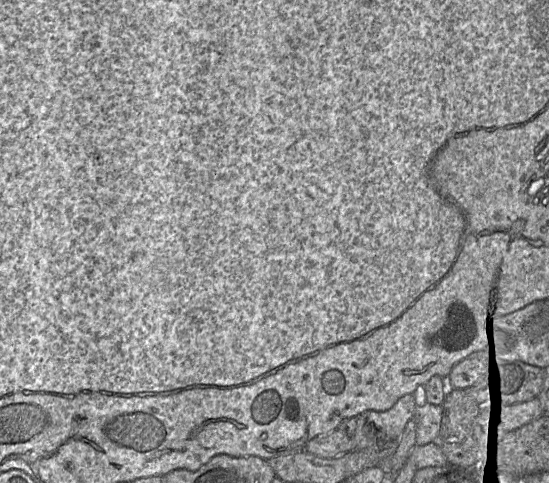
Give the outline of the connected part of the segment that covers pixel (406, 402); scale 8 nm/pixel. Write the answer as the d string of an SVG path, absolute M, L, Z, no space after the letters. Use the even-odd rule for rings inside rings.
M407 394L387 411L365 411L361 415L383 434L383 441L398 441L415 409L415 395Z

